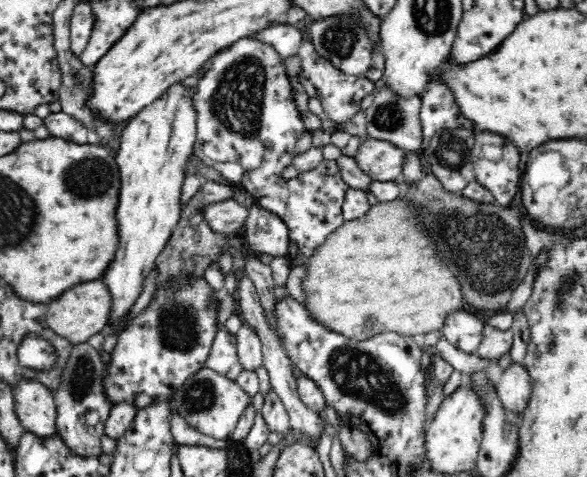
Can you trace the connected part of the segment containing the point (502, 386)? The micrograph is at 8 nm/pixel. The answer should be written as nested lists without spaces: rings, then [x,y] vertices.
[[[512,361],[504,368],[495,387],[506,410],[520,414],[525,411],[531,396],[532,384],[530,374],[522,363]]]

